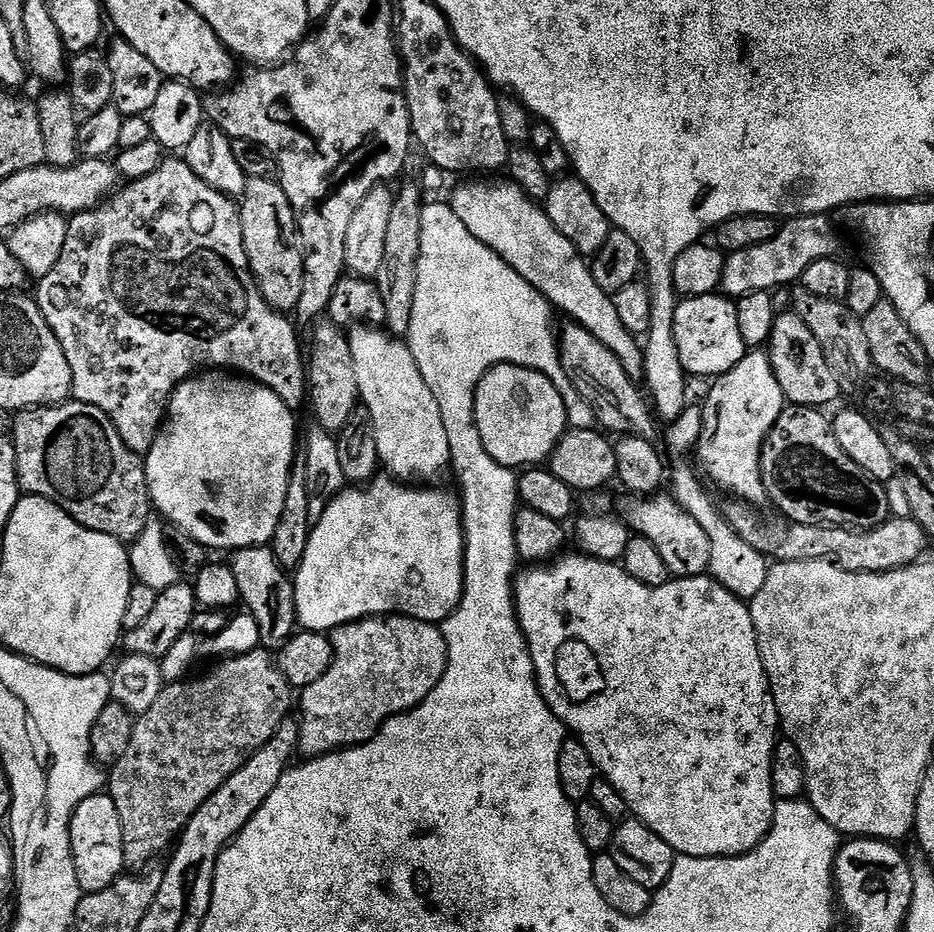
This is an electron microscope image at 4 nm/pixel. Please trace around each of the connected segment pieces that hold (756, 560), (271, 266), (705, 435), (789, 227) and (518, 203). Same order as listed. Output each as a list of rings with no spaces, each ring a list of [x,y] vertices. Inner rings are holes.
[[[680,462],[671,465],[668,476],[669,485],[673,500],[684,512],[690,514],[694,518],[694,522],[698,522],[698,526],[702,526],[702,530],[706,534],[706,538],[710,542],[710,558],[708,559],[707,575],[717,580],[726,590],[730,590],[730,594],[734,594],[738,599],[750,602],[760,591],[768,577],[768,569],[770,561],[768,557],[763,556],[758,550],[754,550],[754,546],[750,546],[750,542],[742,542],[742,538],[738,538],[736,531],[728,524],[728,519],[723,511],[712,501],[711,496],[700,482],[693,468]]]
[[[253,176],[239,206],[248,265],[256,276],[260,293],[271,308],[285,314],[291,313],[304,293],[304,243],[290,198],[286,198],[284,188],[275,179]]]
[[[749,351],[742,362],[734,366],[734,370],[715,377],[709,396],[702,401],[702,407],[704,413],[698,455],[708,467],[709,478],[737,501],[753,506],[765,503],[768,491],[764,485],[760,455],[764,440],[786,407],[782,386],[778,386],[778,378],[767,351]]]
[[[827,215],[798,216],[780,224],[778,234],[762,246],[750,246],[750,250],[738,250],[725,259],[720,288],[723,295],[739,298],[755,292],[772,292],[792,286],[800,275],[822,258],[833,258],[840,248],[840,236],[836,233],[837,225],[831,224]],[[788,284],[788,285],[784,285]]]
[[[472,178],[469,184],[460,184],[452,192],[450,203],[454,214],[462,218],[466,230],[490,250],[499,254],[534,290],[538,290],[553,309],[568,315],[569,321],[585,327],[598,342],[622,364],[630,380],[637,384],[645,381],[644,351],[639,339],[624,327],[615,310],[613,297],[607,296],[594,282],[589,261],[566,238],[558,234],[554,222],[537,201],[532,200],[517,184],[507,178]]]

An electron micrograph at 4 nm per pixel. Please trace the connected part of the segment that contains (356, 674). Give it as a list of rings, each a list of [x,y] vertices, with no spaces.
[[[367,616],[364,620],[343,624],[331,633],[330,639],[334,650],[330,670],[326,670],[318,682],[303,688],[298,696],[299,751],[305,752],[303,755],[308,758],[365,744],[390,717],[419,706],[436,689],[448,665],[443,631],[437,625],[409,616]]]

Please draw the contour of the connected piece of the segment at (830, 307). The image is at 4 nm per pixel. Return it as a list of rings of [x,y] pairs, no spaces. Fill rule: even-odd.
[[[796,286],[790,292],[790,308],[802,318],[802,322],[806,322],[806,326],[810,326],[814,338],[818,338],[832,376],[838,378],[841,393],[848,394],[860,387],[863,389],[873,379],[874,365],[864,321],[852,313],[845,301],[818,298],[818,294],[810,294],[810,290]]]

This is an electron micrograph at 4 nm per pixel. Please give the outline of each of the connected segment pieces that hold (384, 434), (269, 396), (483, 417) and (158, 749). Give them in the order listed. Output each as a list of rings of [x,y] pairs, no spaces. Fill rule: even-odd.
[[[356,326],[348,332],[350,350],[354,357],[354,367],[358,374],[358,390],[360,391],[360,403],[363,411],[368,411],[367,423],[372,425],[372,436],[378,438],[378,454],[380,463],[395,479],[401,482],[432,482],[435,476],[440,476],[444,471],[449,471],[452,459],[450,458],[450,438],[446,438],[446,425],[442,423],[442,410],[438,410],[438,401],[434,399],[434,394],[430,394],[430,386],[426,386],[426,381],[422,378],[422,370],[418,370],[418,362],[414,362],[414,354],[408,349],[407,343],[403,339],[389,334],[380,326]]]
[[[204,370],[183,380],[172,392],[164,422],[160,425],[160,431],[156,433],[154,446],[146,453],[144,460],[148,493],[152,495],[155,511],[165,521],[173,520],[179,531],[184,532],[187,536],[192,536],[208,550],[213,550],[213,548],[235,550],[271,545],[274,530],[282,518],[282,506],[286,506],[286,490],[288,480],[292,476],[292,465],[298,456],[296,453],[296,420],[292,416],[295,416],[293,409],[288,408],[286,402],[282,402],[282,398],[274,394],[274,390],[270,390],[264,384],[259,384],[257,380],[247,379],[239,374],[229,374],[224,370]]]
[[[496,364],[478,382],[474,418],[490,458],[513,470],[543,465],[570,428],[570,417],[558,386],[546,374],[517,364]]]
[[[261,646],[213,664],[216,665],[205,676],[193,675],[165,683],[154,706],[139,713],[126,754],[122,754],[117,764],[111,765],[106,788],[114,806],[118,806],[124,866],[129,873],[143,873],[151,865],[148,864],[151,860],[158,859],[164,851],[167,853],[202,802],[206,802],[206,798],[210,798],[230,774],[242,770],[248,759],[274,738],[282,722],[289,719],[291,712],[288,711],[291,708],[293,711],[294,689],[286,682],[277,657],[269,649]]]

